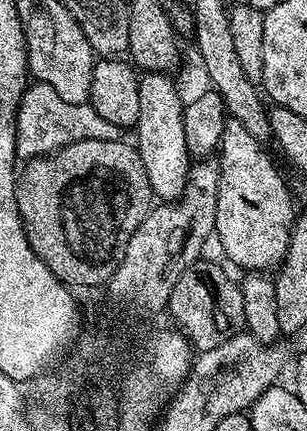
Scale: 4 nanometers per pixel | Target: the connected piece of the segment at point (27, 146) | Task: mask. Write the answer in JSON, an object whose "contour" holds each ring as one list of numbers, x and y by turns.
{"contour":[[37,80,27,85,22,93,16,116,16,155,19,159,40,158,44,154,53,154,80,140,119,140,123,137,123,127,104,120,89,104,68,104,48,84]]}

